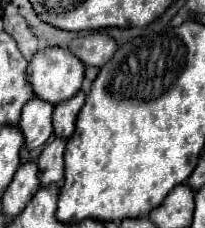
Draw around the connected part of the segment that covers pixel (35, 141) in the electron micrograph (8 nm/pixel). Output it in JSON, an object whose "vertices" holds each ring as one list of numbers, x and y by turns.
{"vertices":[[33,97,29,103,25,103,19,129,25,137,25,145,29,151,45,145,51,139,53,135,51,115,53,115,53,105,49,105,47,101]]}

